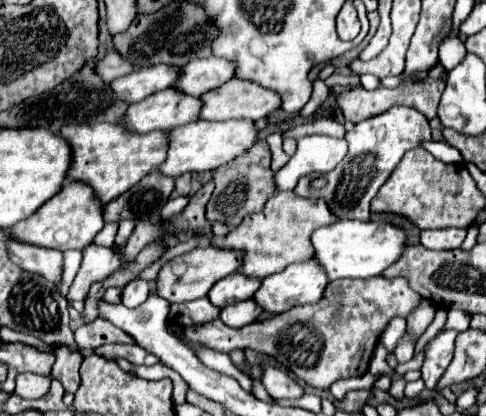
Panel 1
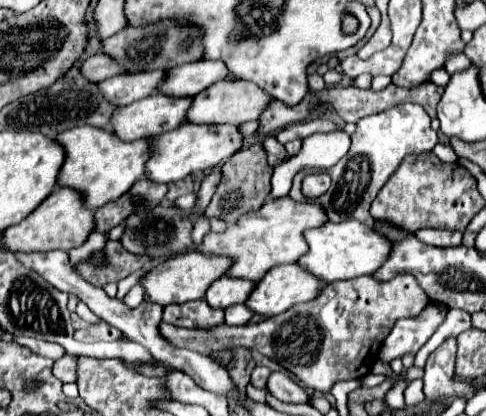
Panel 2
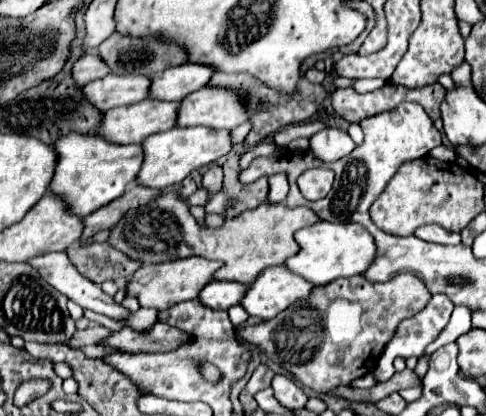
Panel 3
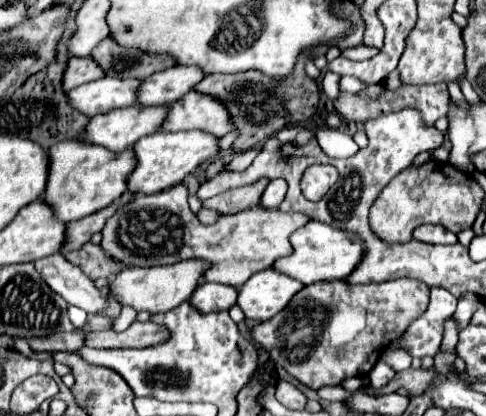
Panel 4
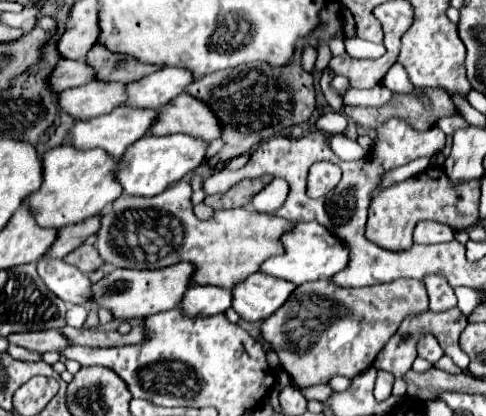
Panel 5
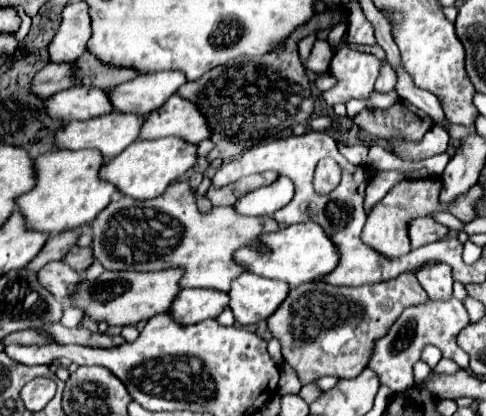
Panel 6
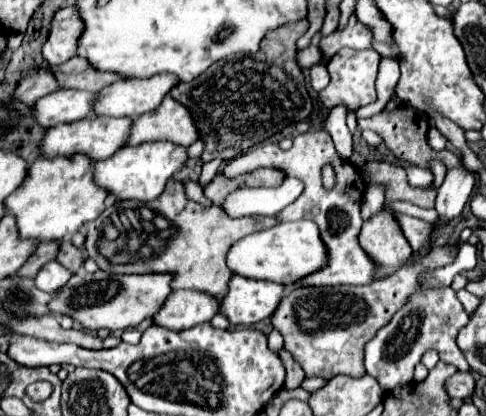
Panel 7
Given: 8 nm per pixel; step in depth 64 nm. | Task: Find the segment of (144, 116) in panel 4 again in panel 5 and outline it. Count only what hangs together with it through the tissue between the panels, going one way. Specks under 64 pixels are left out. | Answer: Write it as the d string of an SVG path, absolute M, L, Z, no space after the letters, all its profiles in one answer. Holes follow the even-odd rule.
M114 108L110 114L106 116L98 116L98 118L92 118L92 120L86 120L86 122L76 122L72 128L70 128L70 144L74 148L80 148L80 150L86 150L86 148L102 148L106 150L110 156L114 158L120 158L124 154L124 150L134 144L136 140L140 140L152 120L156 118L156 112L154 110L136 110L136 108Z

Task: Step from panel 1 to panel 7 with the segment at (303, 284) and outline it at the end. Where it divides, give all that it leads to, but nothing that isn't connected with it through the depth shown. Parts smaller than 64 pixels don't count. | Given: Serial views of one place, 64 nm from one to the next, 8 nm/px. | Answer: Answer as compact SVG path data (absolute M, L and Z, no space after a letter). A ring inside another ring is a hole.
M232 276L228 282L228 292L220 300L218 314L226 316L232 326L256 324L276 310L282 296L282 284Z

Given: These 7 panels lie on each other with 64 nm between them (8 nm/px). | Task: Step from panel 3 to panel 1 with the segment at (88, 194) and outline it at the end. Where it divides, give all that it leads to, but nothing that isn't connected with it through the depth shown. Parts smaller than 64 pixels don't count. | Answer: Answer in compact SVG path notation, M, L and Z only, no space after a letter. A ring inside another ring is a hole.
M68 124L60 130L60 136L64 136L72 148L68 180L90 184L100 204L108 204L140 182L164 162L168 148L168 132L128 134L120 124Z

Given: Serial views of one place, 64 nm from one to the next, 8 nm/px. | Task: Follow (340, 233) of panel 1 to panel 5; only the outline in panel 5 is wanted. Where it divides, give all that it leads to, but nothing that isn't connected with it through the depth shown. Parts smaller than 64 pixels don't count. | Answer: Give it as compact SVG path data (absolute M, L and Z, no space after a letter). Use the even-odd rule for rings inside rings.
M316 221L297 223L290 232L284 232L280 242L284 246L284 254L268 258L260 266L260 272L268 276L272 274L282 280L292 280L294 284L314 282L320 278L328 280L336 272L340 272L348 262L348 248L342 242L334 242L334 236Z

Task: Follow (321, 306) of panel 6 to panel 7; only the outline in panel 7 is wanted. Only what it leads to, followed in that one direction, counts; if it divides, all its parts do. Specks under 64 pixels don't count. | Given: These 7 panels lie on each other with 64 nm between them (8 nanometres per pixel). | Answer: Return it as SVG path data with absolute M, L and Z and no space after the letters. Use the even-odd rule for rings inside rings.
M460 241L435 246L416 268L400 268L388 278L374 280L366 286L310 286L298 288L284 296L280 308L272 314L272 324L284 336L284 348L300 362L306 376L332 378L346 374L352 378L364 376L362 358L364 344L390 322L390 318L404 306L404 302L418 290L416 276L424 268L439 268L452 263L460 247Z

